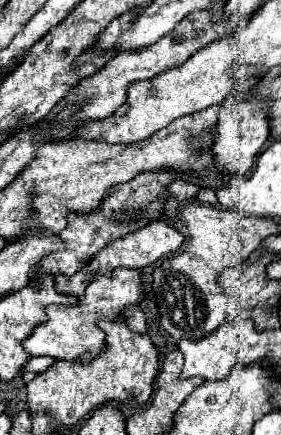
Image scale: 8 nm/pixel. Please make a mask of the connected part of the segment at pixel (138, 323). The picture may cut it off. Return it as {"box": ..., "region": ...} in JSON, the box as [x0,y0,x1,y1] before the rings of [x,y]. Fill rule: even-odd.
{"box":[124,306,147,334],"region":[[[129,306],[124,311],[126,323],[132,331],[140,334],[147,333],[145,315],[139,306]]]}

